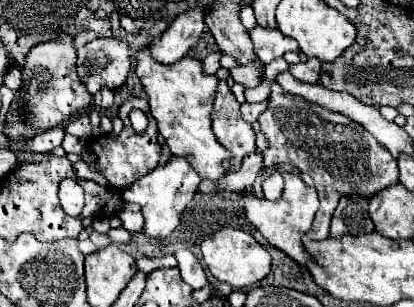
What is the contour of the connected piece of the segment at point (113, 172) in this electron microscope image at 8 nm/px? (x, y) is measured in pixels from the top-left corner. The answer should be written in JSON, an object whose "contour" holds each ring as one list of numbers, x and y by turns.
{"contour":[[128,98,128,100,118,108,118,116,120,116,120,120,124,122,124,130,120,132,118,138,100,136,100,138,94,138,94,140,90,142,90,148,92,148,96,160,98,160,100,168,102,168,102,174,108,178,110,186,116,188,116,190,128,188,136,178,140,178,140,176,148,174,150,170,154,170,154,168,158,166,158,160,160,160,160,150,162,150,162,148,160,148,160,144,158,144,158,140,156,140,156,136,158,136,156,120,154,120,152,116,148,116,148,120,150,120,148,128,146,128,144,132,136,132,136,130,130,126,130,118,128,118,128,114,130,114,132,110,136,110,136,108,140,108,140,110,146,114,146,112,148,112,148,102,146,102,144,98]]}

